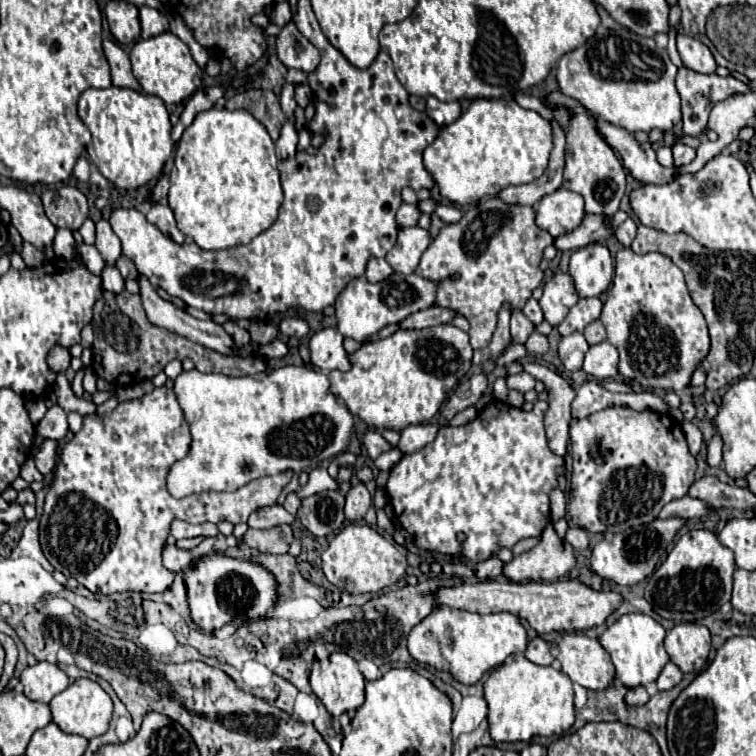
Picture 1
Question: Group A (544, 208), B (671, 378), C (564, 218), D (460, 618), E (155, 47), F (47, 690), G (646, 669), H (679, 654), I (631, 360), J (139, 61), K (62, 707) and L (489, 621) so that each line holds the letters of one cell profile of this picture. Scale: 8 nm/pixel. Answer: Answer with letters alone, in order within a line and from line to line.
A C
B I
D L
E J
F
G
H
K

